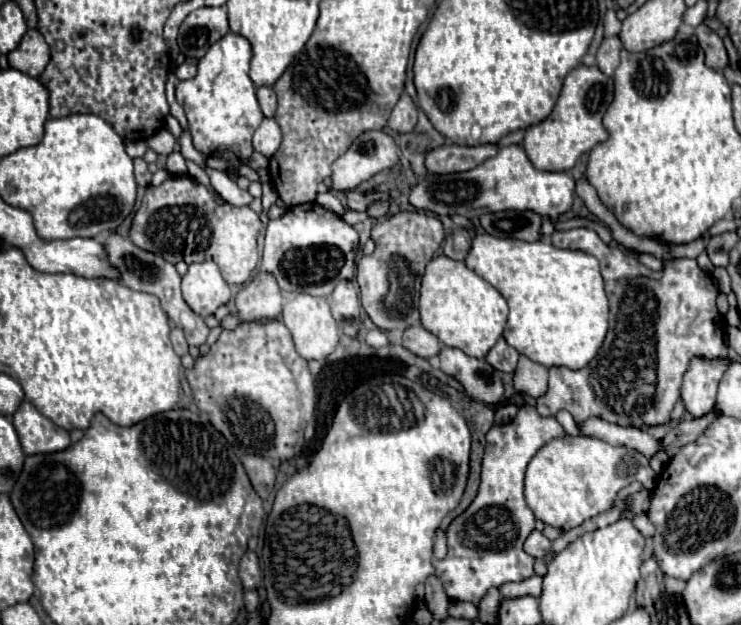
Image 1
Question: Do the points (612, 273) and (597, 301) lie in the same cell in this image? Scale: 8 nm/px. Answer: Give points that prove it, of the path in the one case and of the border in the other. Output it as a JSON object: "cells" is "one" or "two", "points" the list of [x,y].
{"cells":"two","points":[[595,356],[599,352],[608,333],[610,313],[608,297],[604,288],[604,279],[600,270],[600,261],[584,251],[564,249]]}

